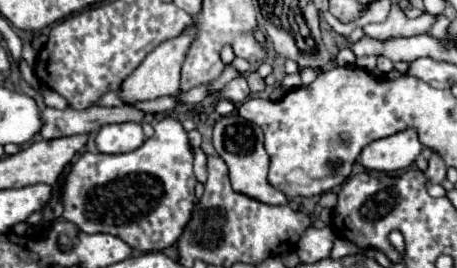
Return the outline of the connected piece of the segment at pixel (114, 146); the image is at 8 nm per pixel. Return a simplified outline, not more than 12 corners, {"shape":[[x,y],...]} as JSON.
{"shape":[[137,123],[103,125],[95,145],[101,153],[129,153],[145,135]]}

